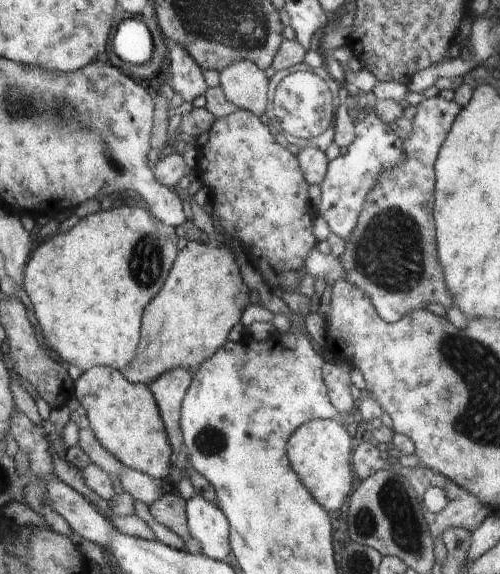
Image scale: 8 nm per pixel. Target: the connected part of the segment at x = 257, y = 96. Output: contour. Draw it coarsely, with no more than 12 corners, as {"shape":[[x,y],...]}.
{"shape":[[253,61],[220,72],[229,102],[261,117],[267,76]]}

